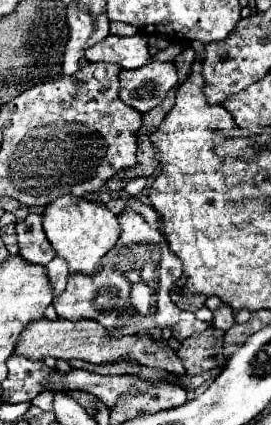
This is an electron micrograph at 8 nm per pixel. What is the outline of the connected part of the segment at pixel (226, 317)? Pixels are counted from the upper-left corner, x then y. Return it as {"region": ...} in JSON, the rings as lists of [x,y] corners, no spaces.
{"region":[[[222,304],[222,306],[218,308],[218,312],[214,312],[214,322],[212,322],[212,326],[218,328],[218,330],[224,330],[224,332],[226,332],[232,324],[234,324],[232,310],[230,310],[226,304]]]}

